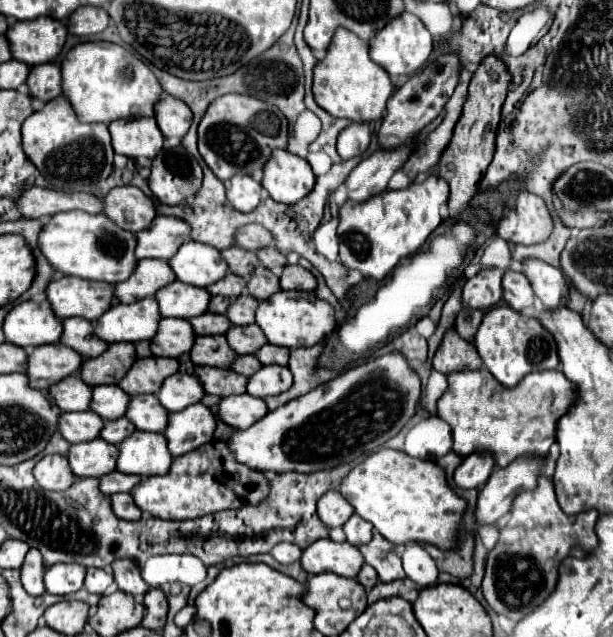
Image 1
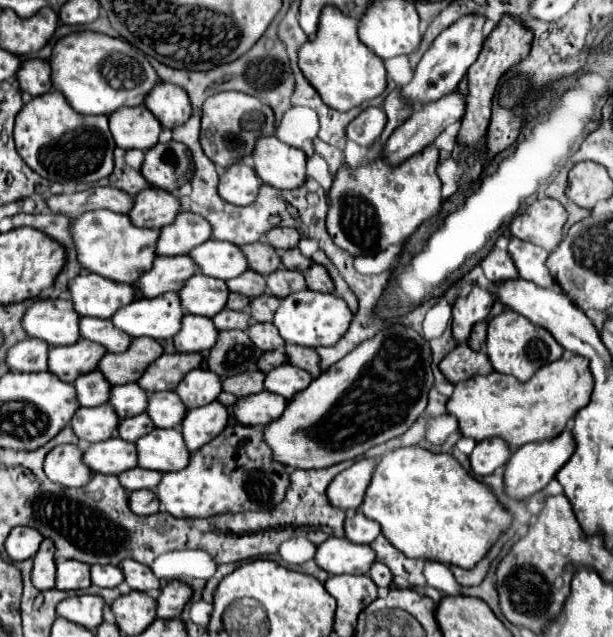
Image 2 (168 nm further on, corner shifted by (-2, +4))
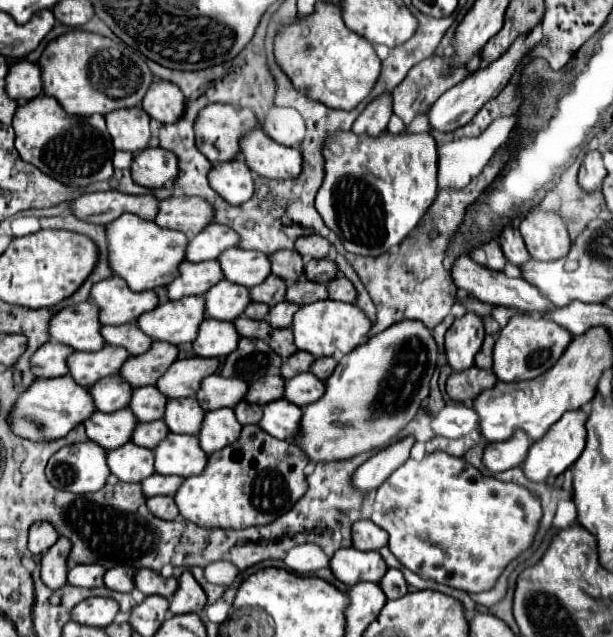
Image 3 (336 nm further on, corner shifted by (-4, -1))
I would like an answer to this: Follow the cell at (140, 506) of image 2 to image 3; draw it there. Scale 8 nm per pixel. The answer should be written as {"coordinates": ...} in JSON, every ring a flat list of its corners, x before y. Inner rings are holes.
{"coordinates":[[149,497,147,507,151,509,153,515,157,515,161,519,177,519,179,517,179,509,177,509,173,497]]}

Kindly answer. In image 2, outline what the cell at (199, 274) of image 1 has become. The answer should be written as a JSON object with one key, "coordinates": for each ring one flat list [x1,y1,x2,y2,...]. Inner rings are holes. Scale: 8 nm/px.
{"coordinates":[[207,240,189,252,199,272,219,280,231,280,247,270,247,260,239,246,231,242]]}

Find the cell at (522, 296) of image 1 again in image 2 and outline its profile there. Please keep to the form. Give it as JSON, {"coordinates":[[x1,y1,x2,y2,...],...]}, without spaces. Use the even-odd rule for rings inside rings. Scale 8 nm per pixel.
{"coordinates":[[491,250,489,256,481,260,479,266,483,268,483,274,487,276,487,280,491,284,501,284,501,282,519,278,519,272,517,272,511,256,501,250]]}

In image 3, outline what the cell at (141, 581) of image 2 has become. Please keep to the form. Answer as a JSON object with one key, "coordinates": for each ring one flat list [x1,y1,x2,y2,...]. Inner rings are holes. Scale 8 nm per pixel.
{"coordinates":[[139,569,135,577,135,587,145,595,161,595,173,597,177,589,177,577,163,577,153,569]]}

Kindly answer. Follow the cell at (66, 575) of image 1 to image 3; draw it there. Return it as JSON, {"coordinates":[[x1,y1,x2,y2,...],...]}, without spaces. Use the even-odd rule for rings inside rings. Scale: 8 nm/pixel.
{"coordinates":[[87,563,87,565,75,565,69,569,69,583,79,587,103,587,103,575,107,567,101,563]]}

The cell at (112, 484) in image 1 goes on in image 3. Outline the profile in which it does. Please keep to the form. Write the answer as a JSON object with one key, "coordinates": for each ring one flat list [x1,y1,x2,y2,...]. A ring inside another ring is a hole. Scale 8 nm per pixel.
{"coordinates":[[151,475,147,477,141,485,143,485,143,493,147,497,155,497,155,495,175,495,177,489,183,485,185,477,169,477,169,475]]}

